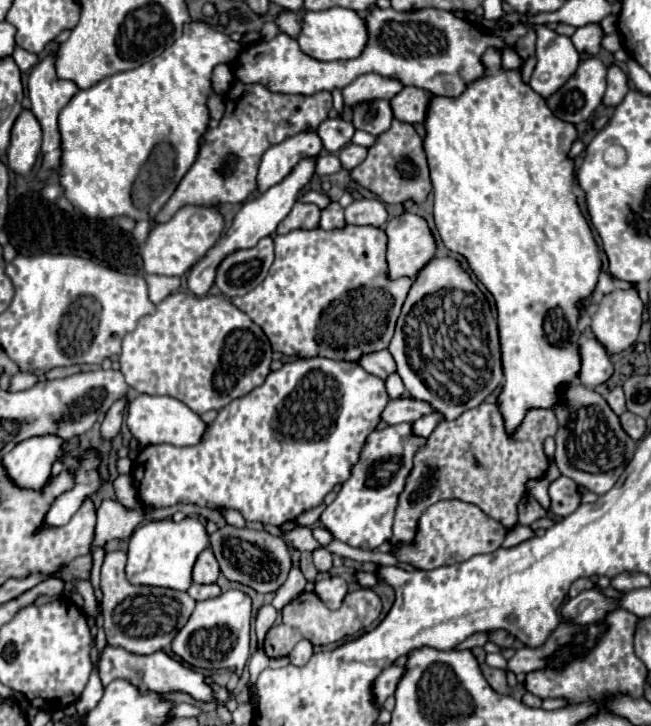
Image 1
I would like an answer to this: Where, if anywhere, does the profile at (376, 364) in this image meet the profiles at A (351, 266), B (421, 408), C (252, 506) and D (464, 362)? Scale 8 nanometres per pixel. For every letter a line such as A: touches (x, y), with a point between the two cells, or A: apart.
A: touches (370, 352)
B: apart
C: touches (370, 372)
D: touches (392, 359)

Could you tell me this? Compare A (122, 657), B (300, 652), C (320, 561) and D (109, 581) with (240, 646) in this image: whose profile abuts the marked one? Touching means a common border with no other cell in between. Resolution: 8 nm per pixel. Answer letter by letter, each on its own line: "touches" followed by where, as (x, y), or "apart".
A: touches (186, 664)
B: apart
C: apart
D: touches (183, 625)

